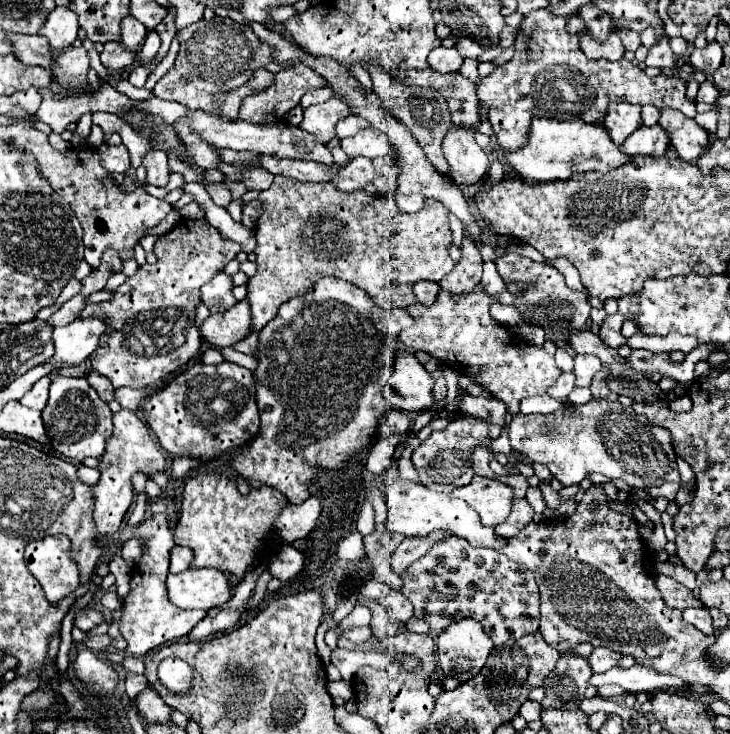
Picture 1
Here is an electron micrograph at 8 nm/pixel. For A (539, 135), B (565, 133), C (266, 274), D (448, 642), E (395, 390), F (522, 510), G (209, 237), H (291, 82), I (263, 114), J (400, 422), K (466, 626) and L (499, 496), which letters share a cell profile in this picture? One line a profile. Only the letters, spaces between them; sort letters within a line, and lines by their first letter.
A B
C
D K
E
F
G
H I
J
L

